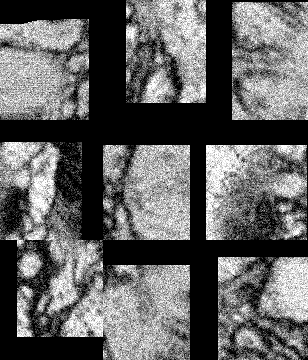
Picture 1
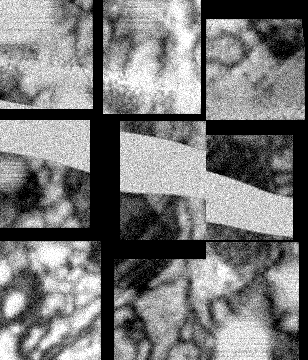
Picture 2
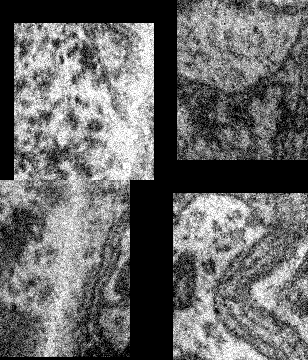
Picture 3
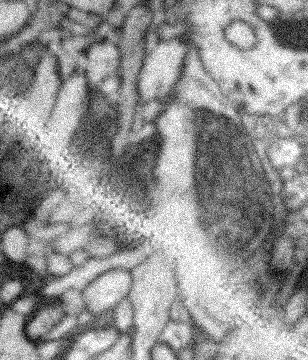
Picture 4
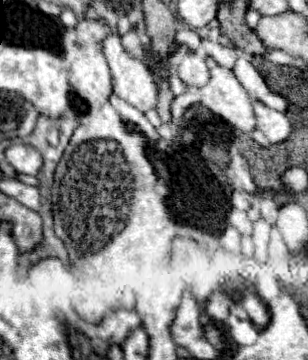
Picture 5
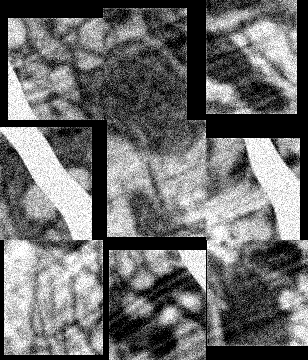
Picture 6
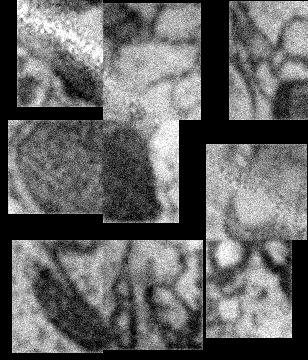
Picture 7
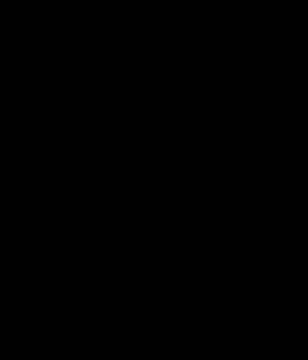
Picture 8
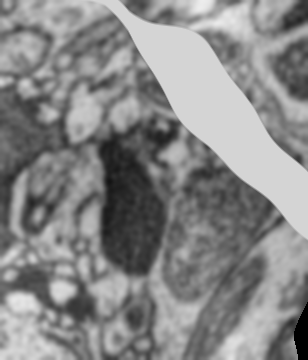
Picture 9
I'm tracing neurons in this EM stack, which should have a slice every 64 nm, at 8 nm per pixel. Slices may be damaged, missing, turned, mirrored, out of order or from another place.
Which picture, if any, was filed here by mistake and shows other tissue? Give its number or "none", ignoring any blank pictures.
3

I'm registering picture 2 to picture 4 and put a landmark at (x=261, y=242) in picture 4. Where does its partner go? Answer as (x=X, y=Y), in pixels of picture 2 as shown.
(x=267, y=264)

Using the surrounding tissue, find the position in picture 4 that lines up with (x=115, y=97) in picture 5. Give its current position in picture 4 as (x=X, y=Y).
(x=196, y=72)

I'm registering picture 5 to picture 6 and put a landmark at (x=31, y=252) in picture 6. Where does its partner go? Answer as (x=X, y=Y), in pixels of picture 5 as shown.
(x=165, y=233)

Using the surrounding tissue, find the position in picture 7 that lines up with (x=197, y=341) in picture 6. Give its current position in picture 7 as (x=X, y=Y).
(x=275, y=298)

